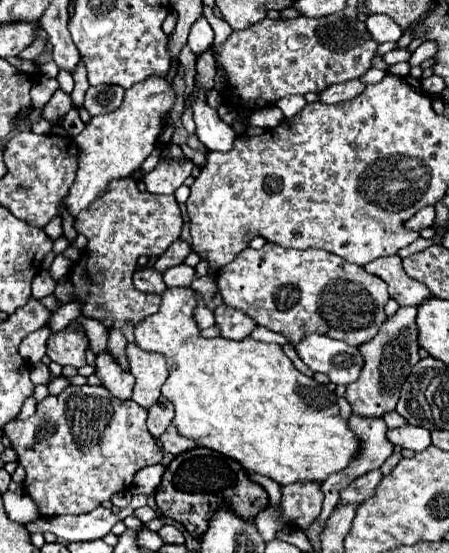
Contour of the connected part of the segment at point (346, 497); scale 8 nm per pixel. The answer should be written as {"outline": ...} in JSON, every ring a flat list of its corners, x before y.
{"outline":[[372,469,366,475,358,477,358,481,354,479,348,487,344,487,340,491,340,505,360,505,362,501,374,497,380,481,382,481,382,471,380,469]]}

